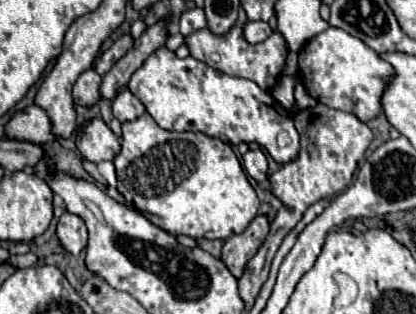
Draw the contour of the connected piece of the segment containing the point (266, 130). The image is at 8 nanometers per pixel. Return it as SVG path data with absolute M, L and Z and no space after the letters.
M165 46L157 48L143 62L127 86L163 130L203 132L235 146L239 142L257 142L281 166L293 162L301 150L293 116L269 92L251 80L221 74L191 56L181 60Z

